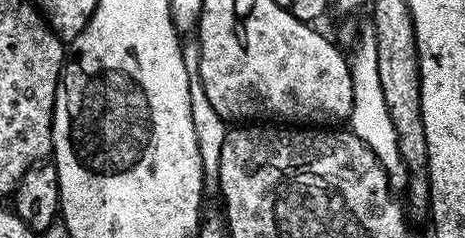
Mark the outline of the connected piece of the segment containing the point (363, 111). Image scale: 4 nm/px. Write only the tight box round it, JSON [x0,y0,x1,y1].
[350,26,408,180]

